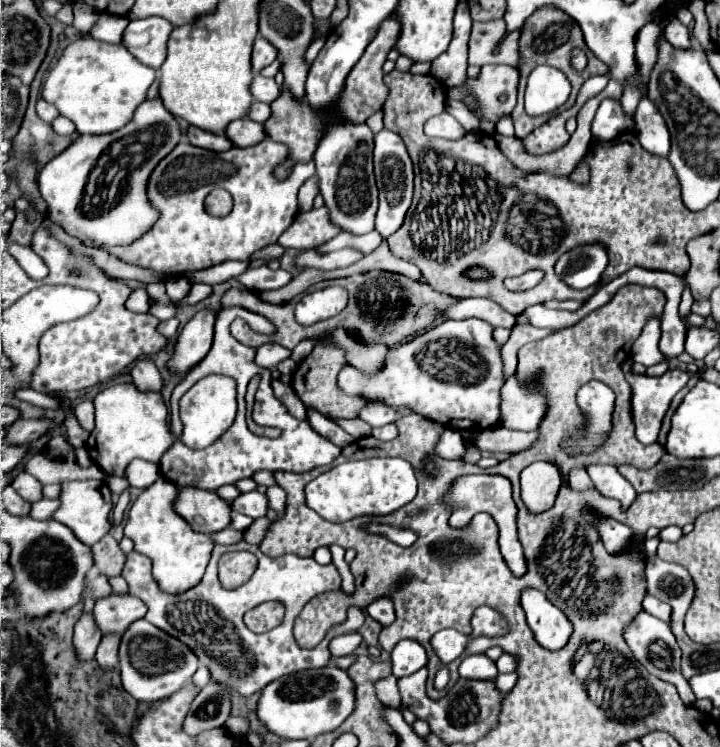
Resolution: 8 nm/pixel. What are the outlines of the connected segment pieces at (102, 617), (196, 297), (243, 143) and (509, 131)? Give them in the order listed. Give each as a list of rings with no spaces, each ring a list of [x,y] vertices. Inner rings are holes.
[[[111,594],[107,598],[97,598],[93,616],[103,634],[109,632],[125,632],[129,624],[139,618],[145,618],[147,606],[131,594]]]
[[[191,284],[191,292],[189,292],[189,298],[177,302],[179,306],[185,306],[185,304],[197,304],[201,300],[205,300],[207,296],[211,296],[213,288],[211,286],[205,286],[205,284]]]
[[[241,118],[241,120],[235,120],[227,126],[227,138],[235,144],[235,146],[241,146],[241,148],[247,148],[247,146],[253,146],[253,144],[259,144],[261,140],[265,140],[265,128],[263,124],[259,122],[253,122],[249,118]]]
[[[509,114],[499,116],[499,120],[495,124],[495,130],[499,134],[503,134],[503,136],[513,136],[513,120],[511,120],[511,116]]]

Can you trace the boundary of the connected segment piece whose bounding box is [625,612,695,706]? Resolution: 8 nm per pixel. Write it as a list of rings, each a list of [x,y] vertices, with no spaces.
[[[641,612],[625,630],[625,642],[629,644],[631,652],[635,654],[635,658],[657,678],[673,684],[681,696],[681,700],[687,704],[687,706],[693,706],[695,704],[695,696],[693,696],[693,690],[689,688],[689,682],[687,678],[681,674],[681,648],[671,632],[671,628],[667,626],[667,622],[647,614],[647,612]]]

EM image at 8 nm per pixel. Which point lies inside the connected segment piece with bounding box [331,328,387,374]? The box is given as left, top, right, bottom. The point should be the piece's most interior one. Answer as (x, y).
(369, 359)

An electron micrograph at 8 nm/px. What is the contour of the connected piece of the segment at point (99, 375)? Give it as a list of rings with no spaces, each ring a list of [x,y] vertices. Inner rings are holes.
[[[39,226],[31,238],[31,248],[35,254],[43,258],[43,262],[49,266],[51,284],[67,284],[75,288],[93,290],[99,294],[99,304],[93,312],[87,316],[57,324],[53,332],[45,332],[39,342],[39,366],[31,374],[31,388],[43,394],[51,392],[71,392],[71,390],[83,390],[91,388],[99,382],[107,382],[121,374],[129,364],[133,364],[139,356],[153,356],[161,352],[167,346],[167,338],[157,332],[157,326],[161,320],[157,320],[153,314],[135,314],[125,308],[125,302],[131,294],[131,288],[119,280],[113,280],[105,274],[103,268],[99,268],[89,256],[73,252],[69,246],[59,242],[47,226]],[[79,268],[83,270],[81,276],[73,276],[71,272]]]

